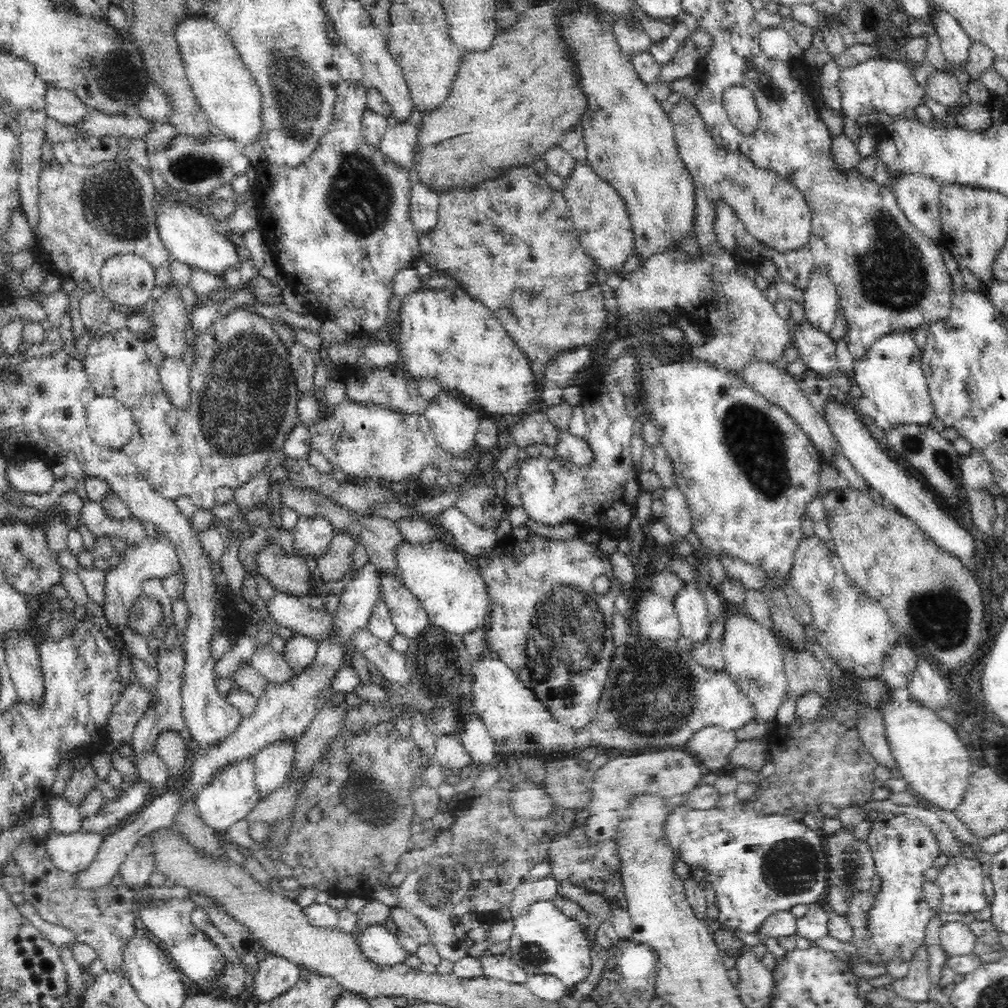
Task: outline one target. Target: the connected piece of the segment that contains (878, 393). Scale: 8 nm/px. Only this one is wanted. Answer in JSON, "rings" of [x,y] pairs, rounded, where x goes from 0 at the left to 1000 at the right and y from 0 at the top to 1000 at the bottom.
{"rings":[[[905,327],[871,335],[859,351],[847,357],[845,374],[854,385],[855,394],[863,395],[886,424],[895,421],[922,423],[923,417],[928,415],[921,379],[915,368],[914,348],[907,341]]]}

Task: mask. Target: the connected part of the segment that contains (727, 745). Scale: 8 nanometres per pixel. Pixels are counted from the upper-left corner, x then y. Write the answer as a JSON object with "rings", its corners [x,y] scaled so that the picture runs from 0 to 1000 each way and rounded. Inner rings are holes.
{"rings":[[[708,719],[688,728],[678,743],[688,749],[699,765],[711,767],[722,762],[722,749],[732,735],[728,725]]]}

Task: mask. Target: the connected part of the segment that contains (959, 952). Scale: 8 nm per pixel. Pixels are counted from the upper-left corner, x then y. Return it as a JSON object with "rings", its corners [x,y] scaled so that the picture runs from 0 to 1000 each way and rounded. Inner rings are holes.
{"rings":[[[954,914],[937,915],[932,921],[934,940],[939,949],[960,948],[965,946],[966,937],[969,933],[962,920]]]}

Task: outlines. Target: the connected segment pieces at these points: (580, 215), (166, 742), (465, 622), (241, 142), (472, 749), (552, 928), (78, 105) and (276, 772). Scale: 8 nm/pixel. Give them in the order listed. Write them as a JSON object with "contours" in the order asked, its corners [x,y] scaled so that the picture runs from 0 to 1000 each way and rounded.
{"contours":[[[[572,160],[568,172],[560,182],[559,195],[563,203],[574,239],[583,255],[601,272],[614,272],[619,259],[629,253],[630,236],[621,201],[611,188],[593,176],[587,166]]],[[[164,724],[157,731],[153,745],[164,756],[168,771],[175,774],[185,766],[185,735],[177,725]]],[[[437,536],[413,542],[401,539],[393,547],[393,556],[399,577],[420,599],[427,620],[456,630],[482,621],[482,609],[487,598],[485,583],[474,563],[457,546]]],[[[185,17],[175,29],[189,88],[204,112],[212,134],[226,137],[240,148],[257,139],[260,131],[260,90],[244,67],[228,35],[206,17]]],[[[470,708],[459,722],[461,723],[457,726],[457,737],[467,750],[468,756],[472,756],[475,762],[487,761],[494,744],[481,716],[474,708]]],[[[536,893],[530,895],[522,901],[523,904],[520,908],[517,908],[511,913],[510,920],[505,932],[506,942],[508,943],[505,948],[508,953],[516,958],[524,966],[524,968],[532,966],[546,966],[554,972],[558,973],[564,983],[577,974],[586,961],[586,938],[581,930],[580,919],[576,918],[573,914],[567,913],[556,906],[548,894]]],[[[47,86],[45,111],[62,124],[74,124],[83,119],[90,107],[69,89]]],[[[275,736],[252,750],[252,786],[256,796],[270,788],[285,774],[292,756],[292,737]]]]}

